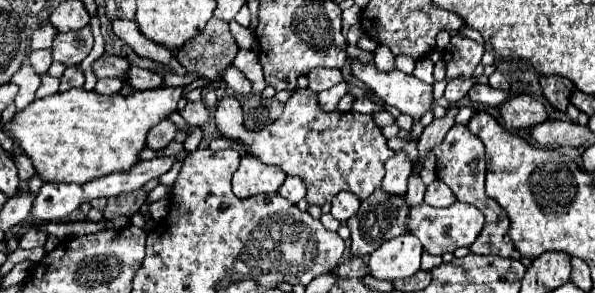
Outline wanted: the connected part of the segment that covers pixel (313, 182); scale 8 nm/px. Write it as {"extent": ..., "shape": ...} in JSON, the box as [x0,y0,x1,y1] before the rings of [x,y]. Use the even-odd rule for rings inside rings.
{"extent":[215,89,395,205],"shape":[[[295,89],[287,99],[283,115],[273,121],[267,129],[257,133],[245,129],[243,111],[235,97],[223,97],[215,109],[215,125],[225,139],[237,141],[247,155],[257,157],[265,165],[279,165],[287,175],[301,177],[307,185],[307,203],[325,205],[339,191],[351,191],[359,199],[369,197],[385,175],[385,161],[395,155],[389,149],[381,127],[375,125],[373,115],[363,113],[341,113],[323,111],[317,99],[319,93],[305,89]]]}

